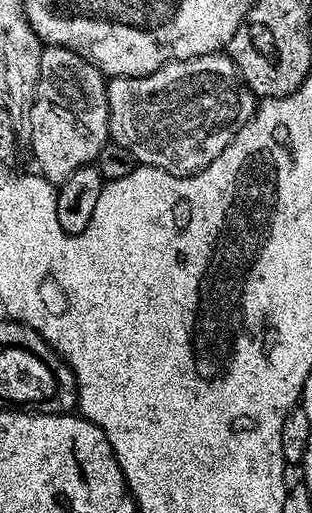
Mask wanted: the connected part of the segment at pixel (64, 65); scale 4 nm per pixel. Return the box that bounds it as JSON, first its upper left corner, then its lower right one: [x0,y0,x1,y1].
[28,45,110,184]

